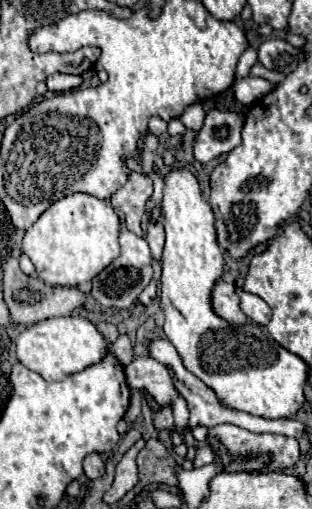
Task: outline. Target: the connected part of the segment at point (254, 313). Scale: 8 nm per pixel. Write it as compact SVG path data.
M236 285L236 293L238 293L238 297L240 297L240 307L242 307L244 315L246 315L248 319L252 319L254 323L258 323L258 325L268 325L270 315L272 315L268 303L266 303L264 299L260 299L258 295L246 293L240 285Z

